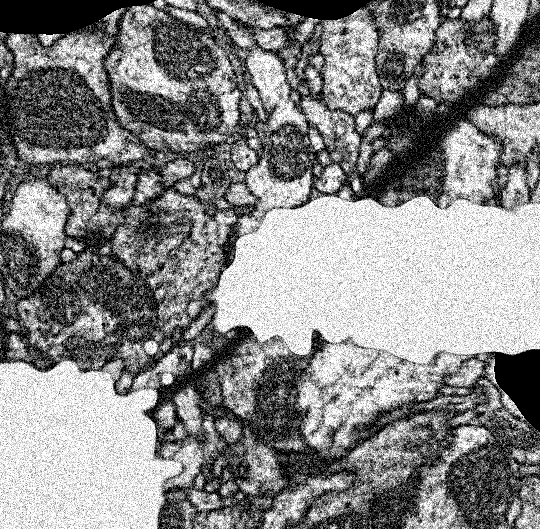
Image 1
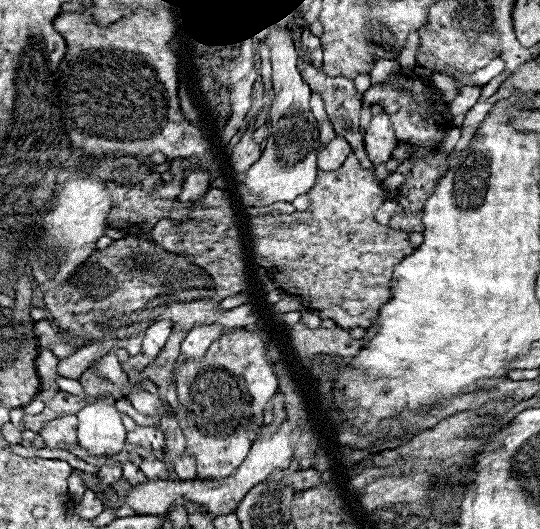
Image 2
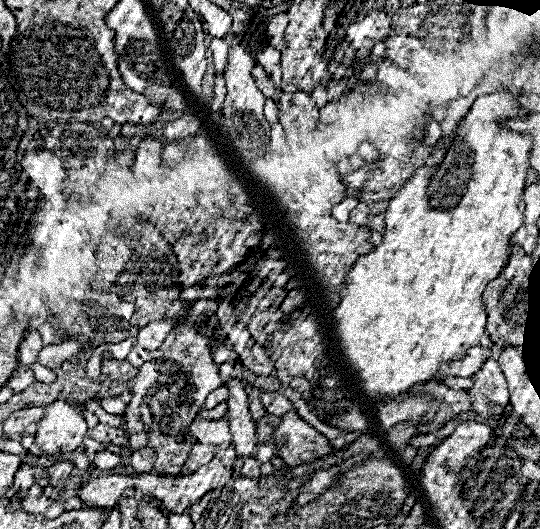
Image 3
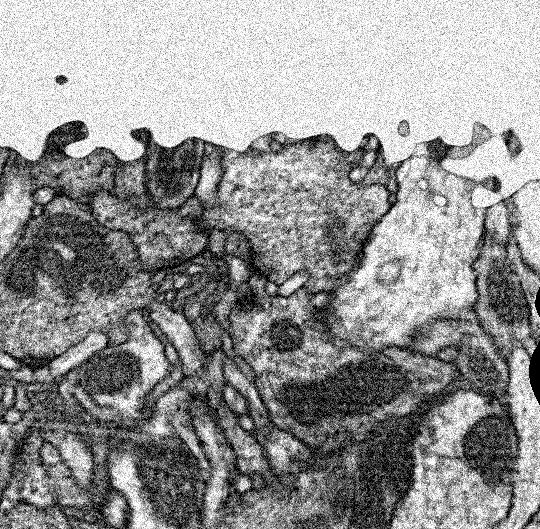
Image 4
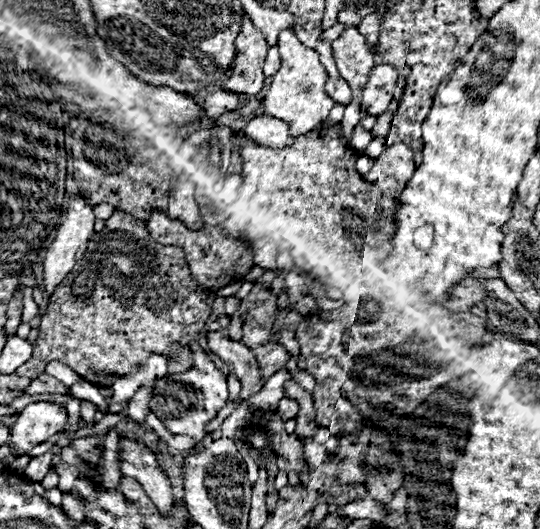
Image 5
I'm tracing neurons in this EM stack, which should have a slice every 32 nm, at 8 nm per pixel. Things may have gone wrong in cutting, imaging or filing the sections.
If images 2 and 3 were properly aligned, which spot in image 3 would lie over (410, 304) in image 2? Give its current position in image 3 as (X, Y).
(357, 307)

